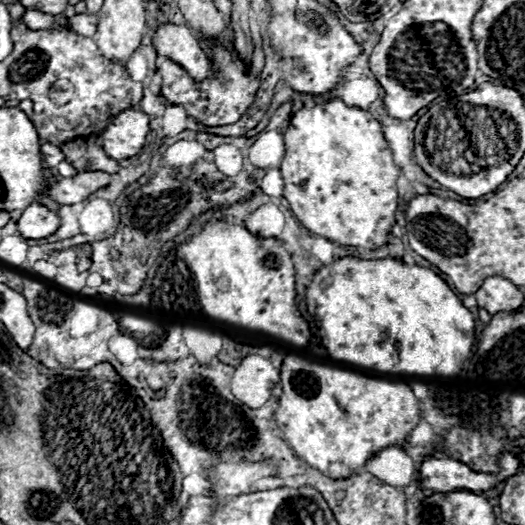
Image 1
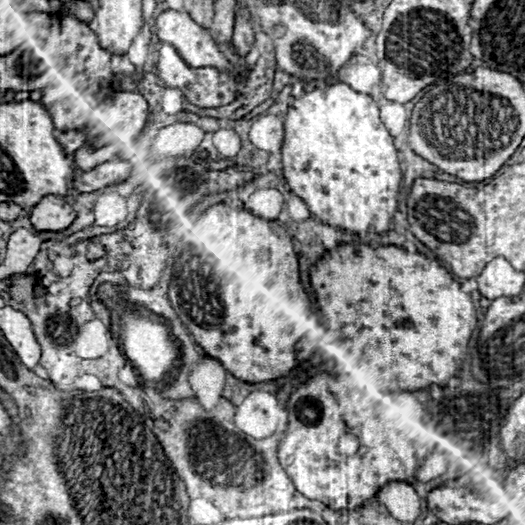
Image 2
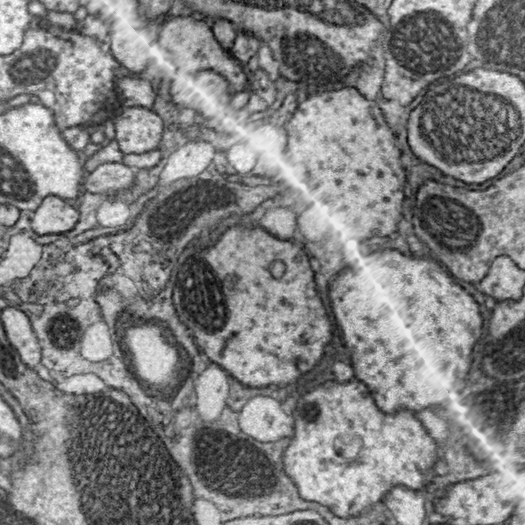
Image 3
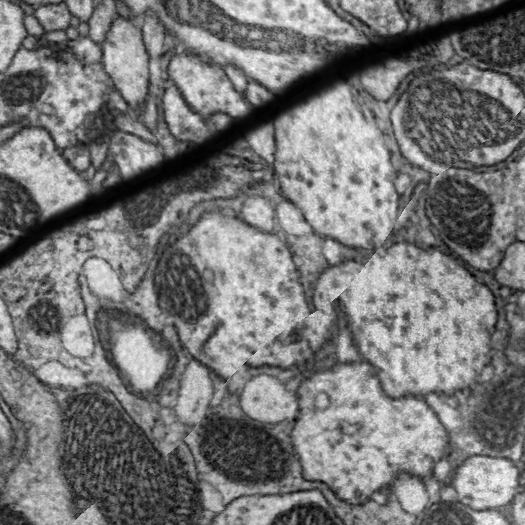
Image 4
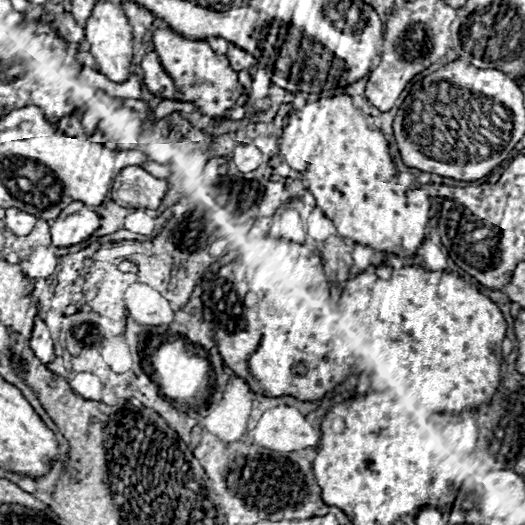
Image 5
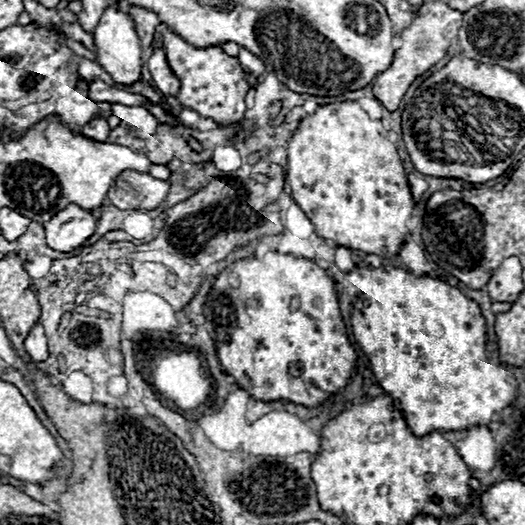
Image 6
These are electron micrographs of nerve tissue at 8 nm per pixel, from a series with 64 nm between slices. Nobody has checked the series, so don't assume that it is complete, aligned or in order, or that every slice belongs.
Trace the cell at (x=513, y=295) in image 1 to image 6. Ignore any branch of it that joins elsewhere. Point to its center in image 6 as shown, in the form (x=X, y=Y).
(x=505, y=285)

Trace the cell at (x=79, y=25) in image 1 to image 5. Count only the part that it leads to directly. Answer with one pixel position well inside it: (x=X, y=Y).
(x=69, y=29)

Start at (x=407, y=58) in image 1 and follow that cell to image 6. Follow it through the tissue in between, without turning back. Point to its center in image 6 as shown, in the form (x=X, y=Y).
(x=427, y=40)

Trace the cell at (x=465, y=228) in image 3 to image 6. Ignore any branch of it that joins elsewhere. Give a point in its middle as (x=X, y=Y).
(x=469, y=234)

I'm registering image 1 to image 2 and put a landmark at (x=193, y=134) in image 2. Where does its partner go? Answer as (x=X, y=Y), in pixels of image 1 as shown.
(x=195, y=155)

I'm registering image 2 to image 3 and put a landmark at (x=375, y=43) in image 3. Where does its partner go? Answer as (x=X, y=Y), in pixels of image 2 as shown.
(x=375, y=44)

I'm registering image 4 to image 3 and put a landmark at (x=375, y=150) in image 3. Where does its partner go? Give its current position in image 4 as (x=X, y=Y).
(x=361, y=146)

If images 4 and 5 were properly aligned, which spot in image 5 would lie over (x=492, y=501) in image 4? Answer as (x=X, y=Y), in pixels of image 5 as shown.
(x=508, y=520)

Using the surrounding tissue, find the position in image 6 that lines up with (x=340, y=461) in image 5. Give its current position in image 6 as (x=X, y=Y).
(x=334, y=460)

